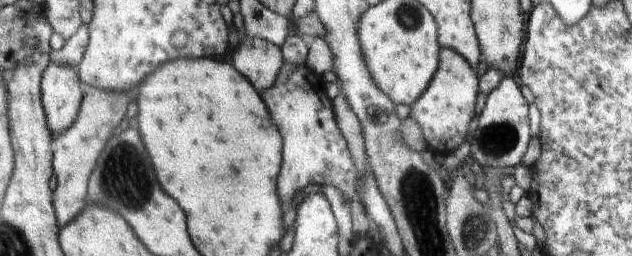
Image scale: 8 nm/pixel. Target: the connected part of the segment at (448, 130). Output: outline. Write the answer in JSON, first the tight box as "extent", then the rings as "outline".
{"extent":[409,48,480,156],"outline":[[[441,48],[439,69],[433,75],[429,87],[409,107],[409,116],[419,123],[427,148],[435,156],[448,156],[465,141],[467,133],[471,133],[469,123],[475,117],[475,95],[479,93],[480,86],[480,79],[477,79],[471,66],[457,51]]]}

